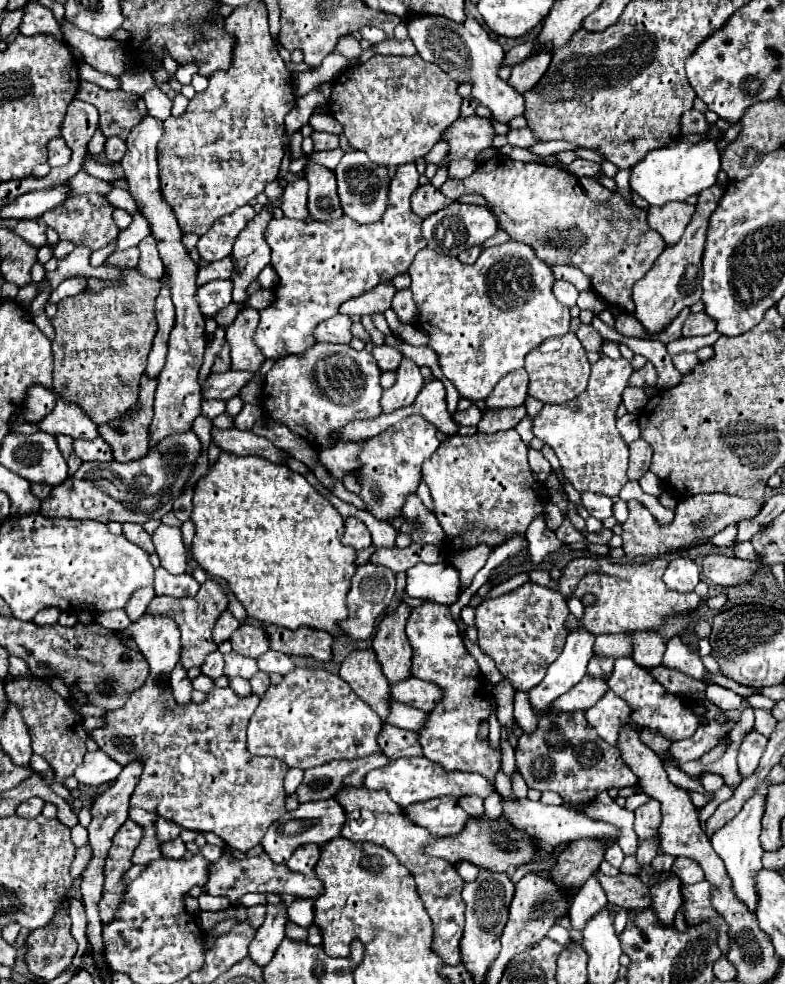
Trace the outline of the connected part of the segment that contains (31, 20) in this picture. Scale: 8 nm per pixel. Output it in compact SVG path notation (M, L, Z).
M27 3L25 17L19 25L19 31L23 35L53 35L57 41L63 39L63 33L59 29L59 23L55 21L51 9L43 7L41 3Z

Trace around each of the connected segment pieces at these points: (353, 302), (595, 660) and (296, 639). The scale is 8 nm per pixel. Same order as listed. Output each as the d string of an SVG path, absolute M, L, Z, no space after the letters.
M381 283L373 287L369 293L363 293L361 297L353 297L341 305L339 313L347 313L351 317L363 317L373 313L385 313L391 307L391 299L395 295L393 283Z
M591 657L589 667L587 667L587 675L591 675L591 677L609 677L611 671L613 671L613 659L609 659L609 657Z
M267 625L265 631L269 633L271 649L281 651L285 655L303 655L315 657L319 661L331 659L331 645L333 637L319 629L285 629L277 625Z

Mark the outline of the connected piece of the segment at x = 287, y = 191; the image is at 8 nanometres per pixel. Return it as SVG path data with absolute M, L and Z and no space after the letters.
M301 177L297 181L285 183L283 197L281 197L281 209L285 217L291 219L305 219L309 215L307 211L307 181Z

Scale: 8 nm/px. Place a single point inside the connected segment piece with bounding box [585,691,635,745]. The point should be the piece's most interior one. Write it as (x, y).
(610, 714)

